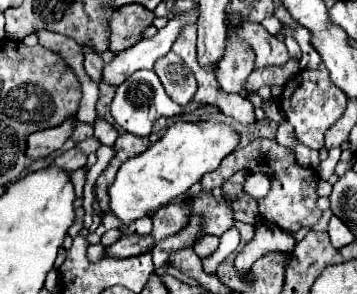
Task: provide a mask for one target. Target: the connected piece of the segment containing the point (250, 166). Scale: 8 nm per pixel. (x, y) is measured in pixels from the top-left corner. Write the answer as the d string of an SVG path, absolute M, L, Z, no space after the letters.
M268 138L252 140L248 146L236 150L236 154L230 154L228 158L224 158L224 162L214 172L204 174L200 180L200 186L204 192L214 192L216 188L222 188L222 184L238 170L262 172L270 178L272 188L268 196L257 200L259 215L264 216L268 222L274 222L276 226L288 232L298 232L304 226L312 228L320 220L322 212L316 210L316 182L318 182L316 172L310 168L298 166L294 160L294 154L290 154L276 140L268 140Z

